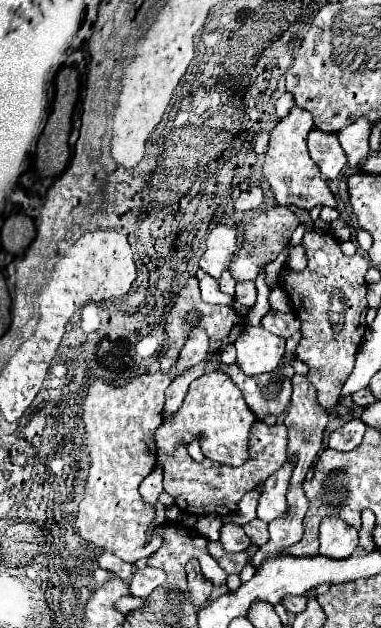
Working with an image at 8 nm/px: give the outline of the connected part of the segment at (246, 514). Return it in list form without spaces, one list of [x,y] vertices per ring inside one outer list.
[[[261,488],[249,492],[243,496],[243,500],[239,502],[239,516],[233,514],[233,518],[223,518],[223,524],[237,524],[237,526],[245,526],[249,524],[251,520],[255,520],[255,508],[257,508],[257,500],[259,500],[259,494],[261,494]]]

